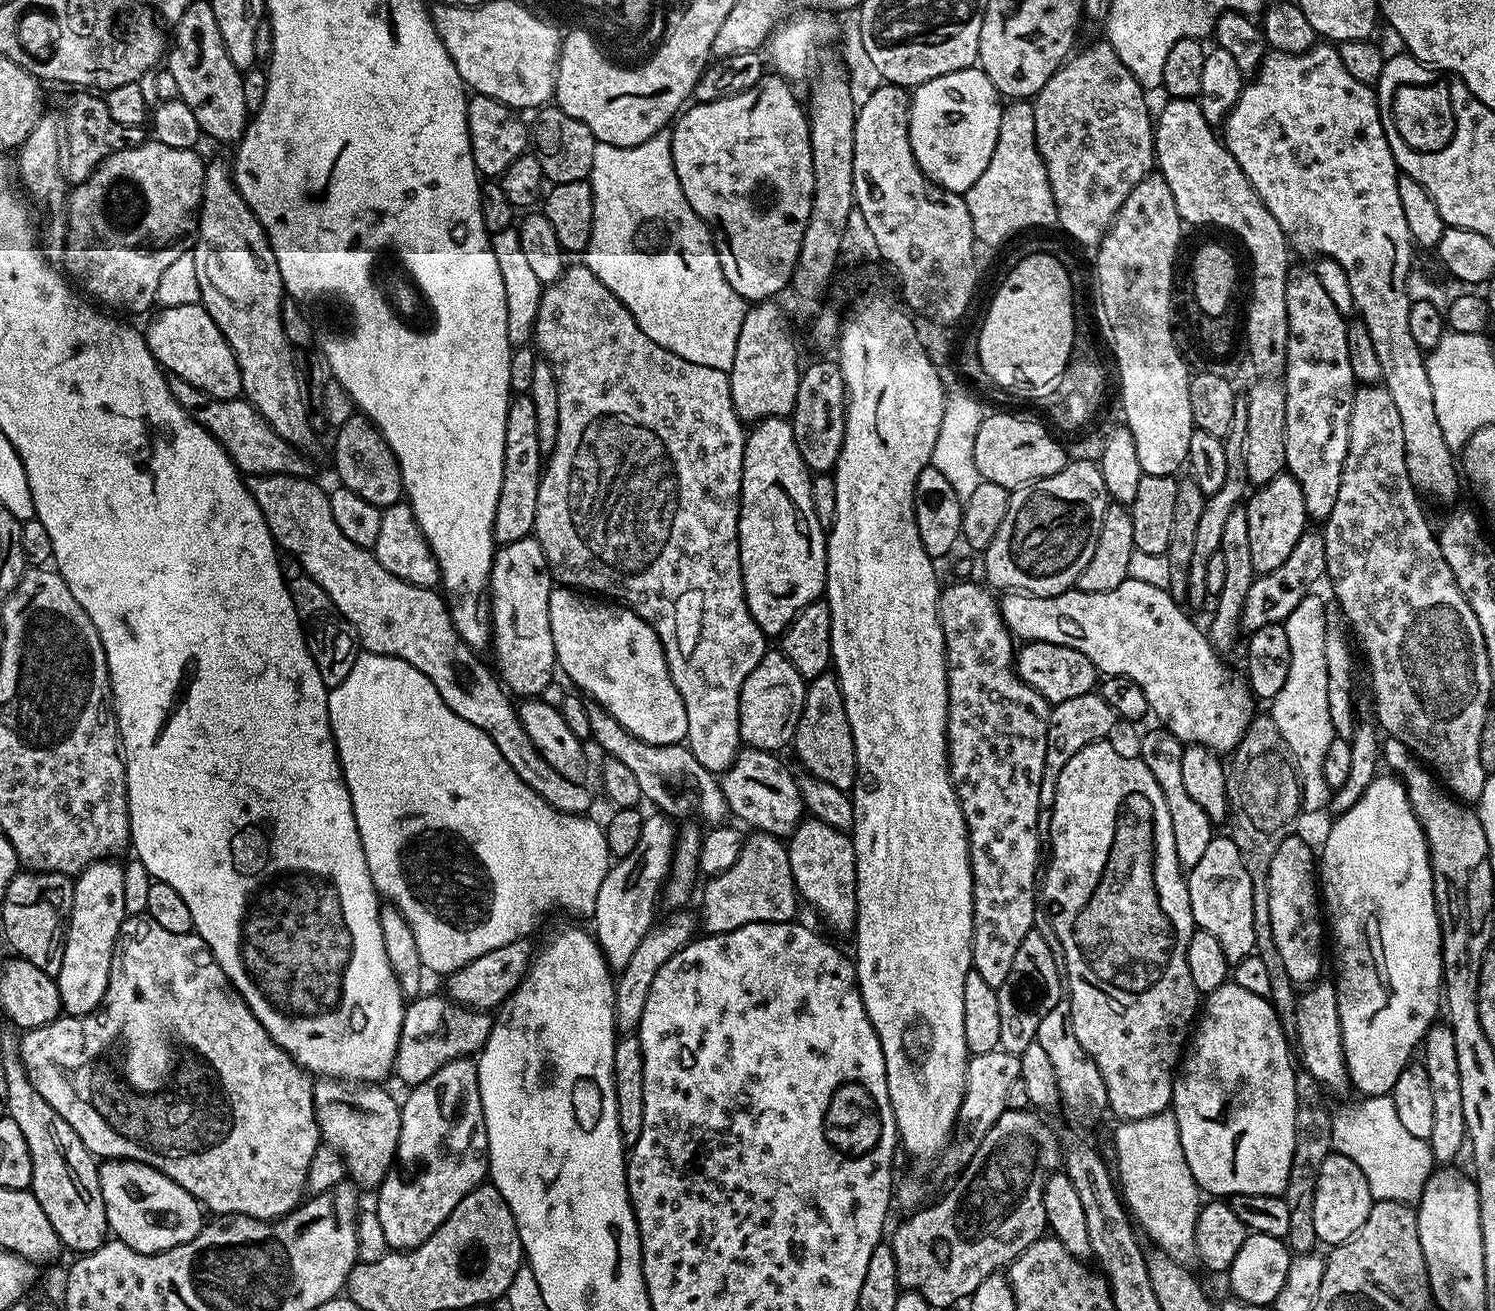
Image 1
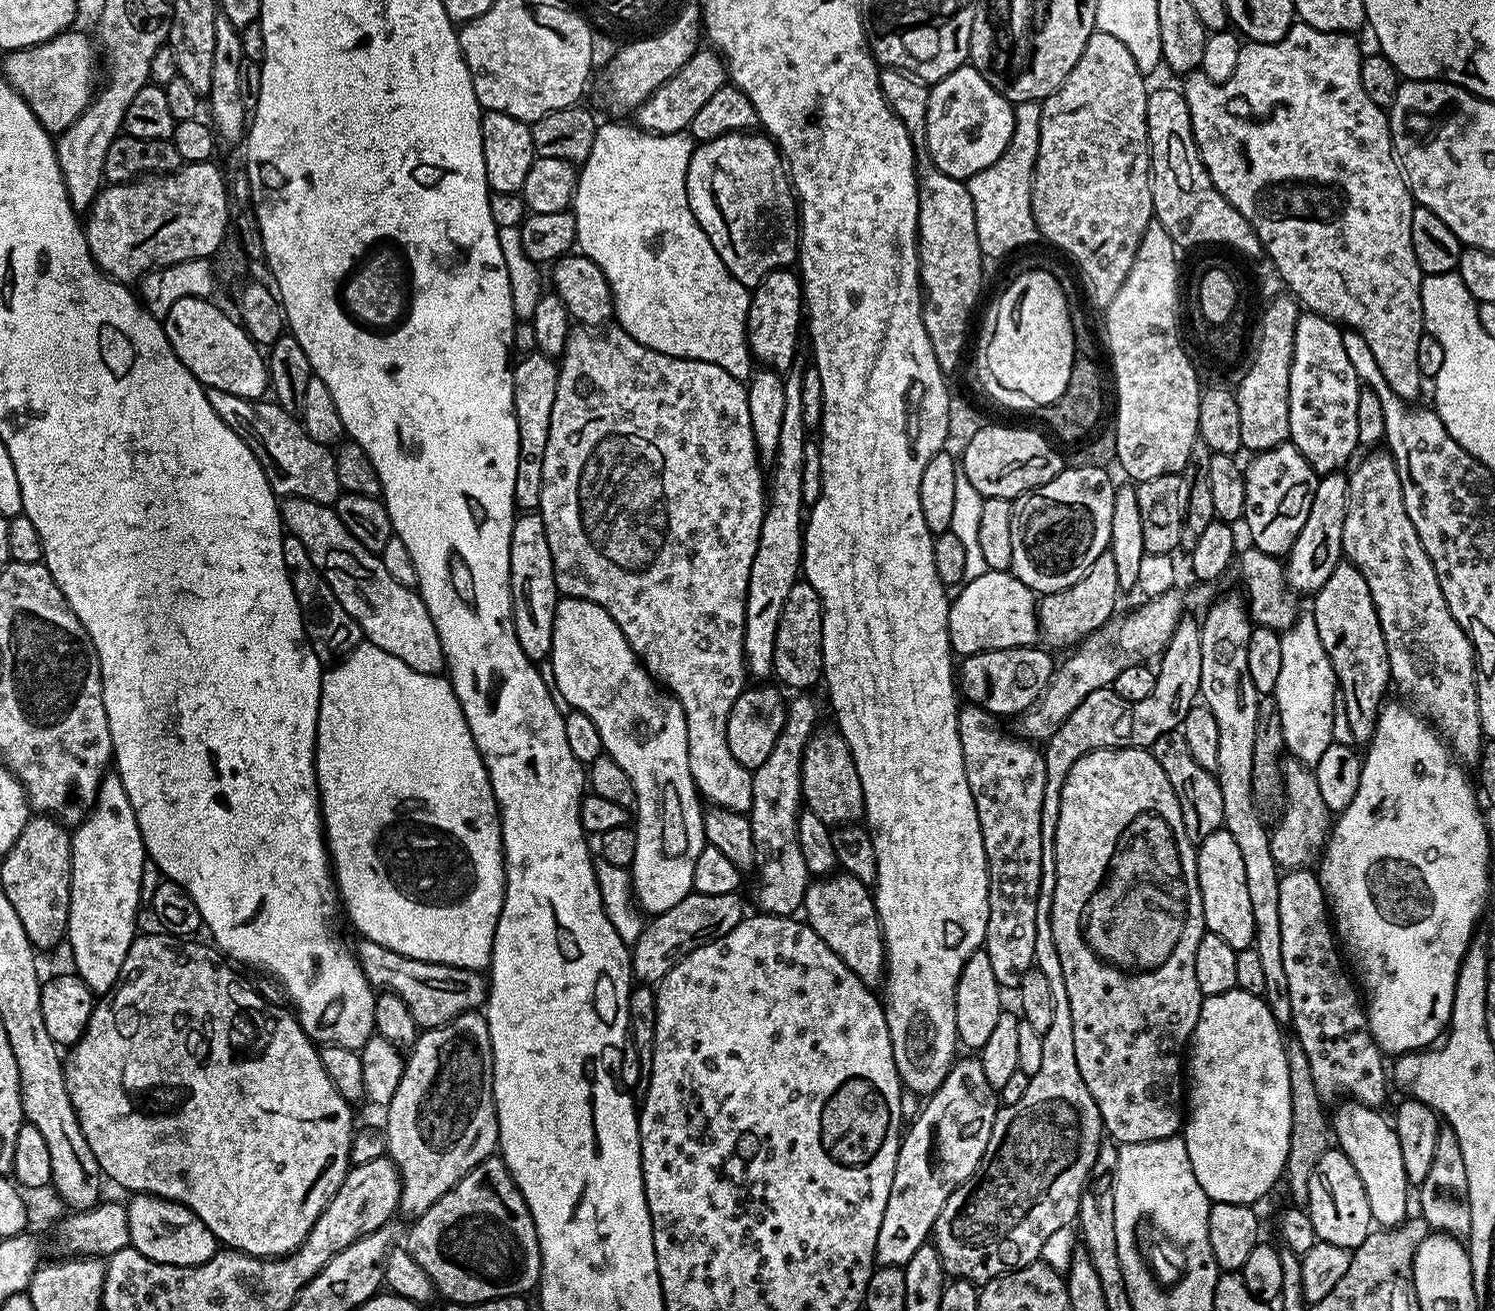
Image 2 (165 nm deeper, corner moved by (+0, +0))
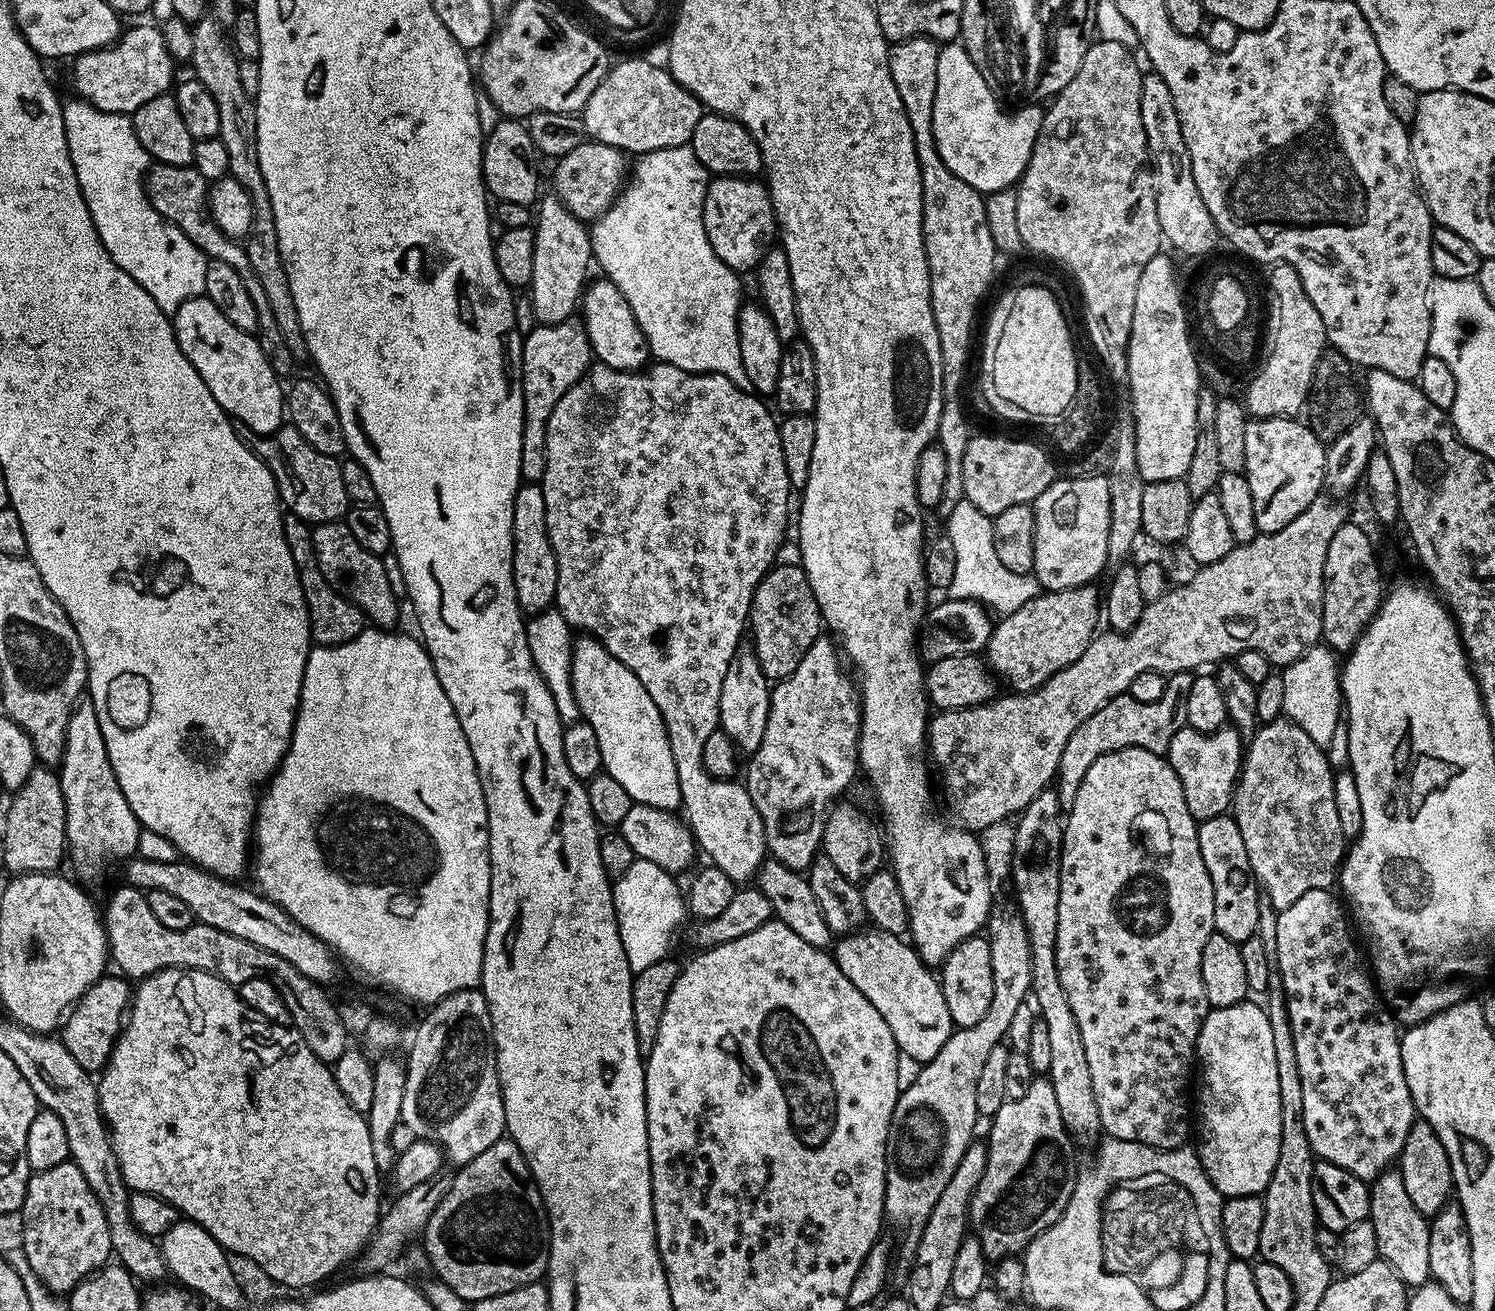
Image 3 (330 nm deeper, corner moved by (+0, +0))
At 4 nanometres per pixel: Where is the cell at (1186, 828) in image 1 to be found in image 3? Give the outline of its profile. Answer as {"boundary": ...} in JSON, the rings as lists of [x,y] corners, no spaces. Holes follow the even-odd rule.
{"boundary":[[[1187,726],[1176,729],[1174,738],[1170,738],[1166,759],[1174,774],[1178,774],[1178,782],[1182,782],[1182,794],[1186,794],[1186,810],[1190,810],[1196,821],[1209,820],[1229,811],[1245,755],[1245,741],[1231,726],[1216,732],[1199,732]]]}

